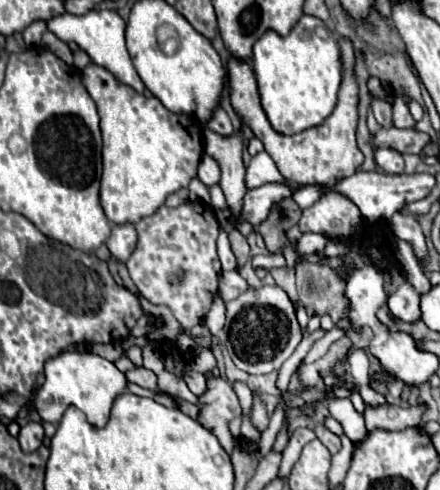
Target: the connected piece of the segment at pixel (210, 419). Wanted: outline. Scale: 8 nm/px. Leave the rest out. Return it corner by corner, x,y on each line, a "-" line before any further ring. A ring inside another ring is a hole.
220,376
208,378
206,392
198,396
198,402
200,402
200,412
196,420
218,438
218,442
228,454
232,454
236,440
228,424
232,418
238,418
242,414
242,408
230,382
226,382

